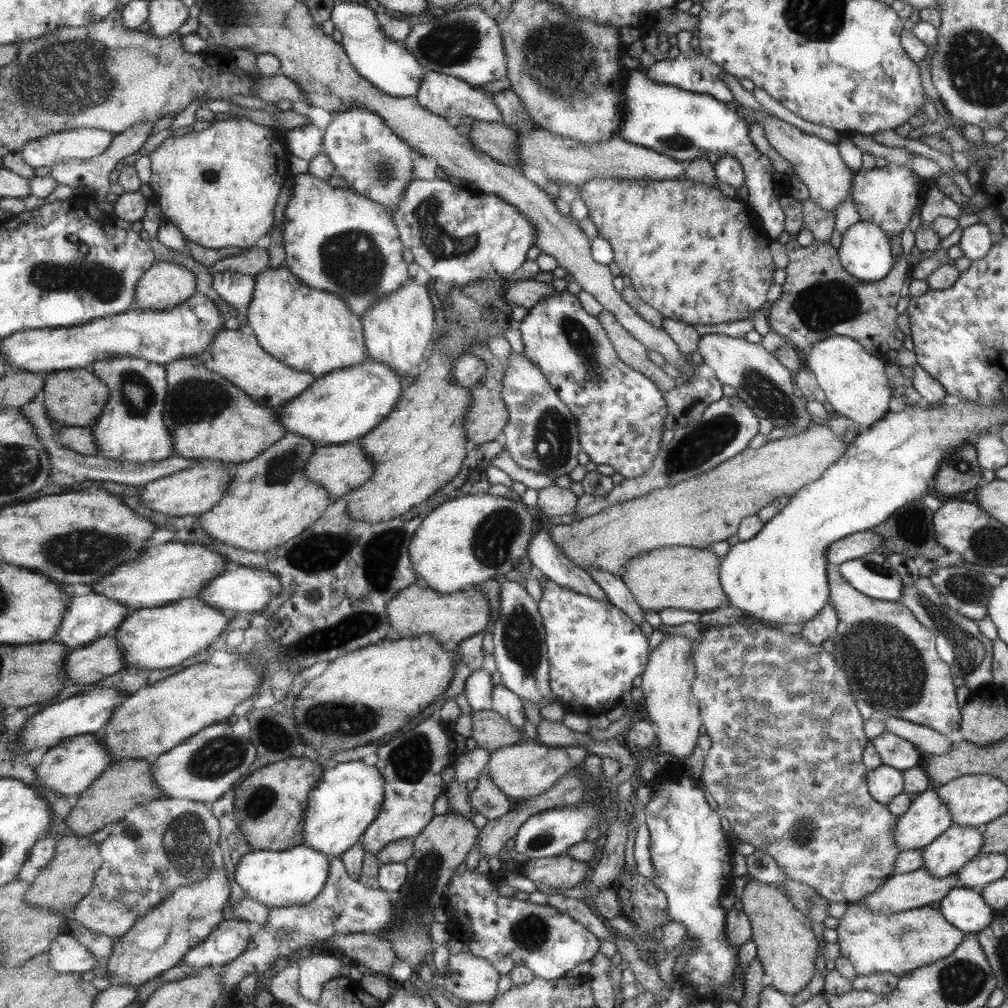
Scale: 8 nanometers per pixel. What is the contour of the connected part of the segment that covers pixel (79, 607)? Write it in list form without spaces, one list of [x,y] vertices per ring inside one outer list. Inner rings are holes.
[[[95,592],[72,597],[69,600],[69,608],[67,610],[71,610],[71,612],[65,612],[63,624],[61,624],[58,632],[55,632],[52,640],[63,643],[70,649],[83,648],[99,640],[101,637],[106,637],[108,634],[111,635],[132,612],[121,601],[109,599],[109,597]]]

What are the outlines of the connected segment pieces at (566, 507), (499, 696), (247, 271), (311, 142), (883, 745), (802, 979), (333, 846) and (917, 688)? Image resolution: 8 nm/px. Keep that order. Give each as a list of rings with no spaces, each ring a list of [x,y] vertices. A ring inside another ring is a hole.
[[[554,483],[537,490],[536,505],[547,517],[571,515],[577,502],[578,497],[571,492],[571,489],[560,488]]]
[[[501,684],[495,685],[491,690],[491,706],[493,712],[499,713],[503,720],[507,720],[519,734],[523,736],[523,722],[525,722],[525,712],[520,698],[507,690]]]
[[[253,245],[244,253],[217,260],[215,264],[211,264],[209,268],[205,269],[211,274],[217,271],[231,270],[233,272],[238,272],[239,274],[254,277],[261,270],[264,270],[267,267],[267,264],[269,264],[269,255],[267,255],[267,251]]]
[[[307,123],[307,125],[287,129],[285,136],[291,154],[309,162],[309,159],[313,159],[321,149],[323,130]]]
[[[883,731],[871,739],[869,743],[881,759],[881,764],[889,765],[905,771],[915,766],[920,766],[922,754],[911,744],[911,741],[900,739],[899,736]]]
[[[751,880],[741,896],[742,912],[750,920],[750,930],[756,947],[756,957],[763,972],[771,976],[771,987],[783,994],[797,994],[803,990],[815,970],[817,938],[805,917],[773,886]]]
[[[361,759],[343,763],[335,763],[327,768],[327,776],[323,776],[323,784],[311,792],[311,808],[307,808],[307,840],[303,844],[319,853],[331,857],[341,856],[361,838],[362,834],[374,822],[383,803],[383,777],[375,766],[367,766]]]
[[[827,566],[826,572],[830,589],[829,602],[833,605],[837,617],[833,657],[836,664],[847,672],[847,678],[851,676],[849,682],[851,695],[855,692],[856,699],[864,700],[875,710],[875,713],[887,717],[920,724],[942,735],[957,730],[959,728],[957,722],[962,720],[962,716],[959,716],[959,706],[955,706],[957,702],[955,702],[953,676],[951,676],[950,666],[944,664],[938,656],[934,635],[919,623],[914,613],[905,604],[863,596],[858,589],[847,584],[839,571],[829,570]]]

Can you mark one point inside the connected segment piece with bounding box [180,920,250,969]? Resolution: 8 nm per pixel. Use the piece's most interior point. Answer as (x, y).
(229, 939)

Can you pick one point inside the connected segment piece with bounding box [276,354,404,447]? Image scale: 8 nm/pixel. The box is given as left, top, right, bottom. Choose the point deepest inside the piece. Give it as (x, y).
(344, 405)

